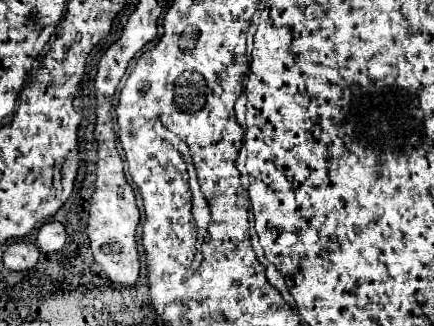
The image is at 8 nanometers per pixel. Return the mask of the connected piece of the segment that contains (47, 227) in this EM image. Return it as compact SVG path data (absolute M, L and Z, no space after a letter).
M49 220L39 228L35 240L43 254L53 254L65 244L65 226L57 220Z

